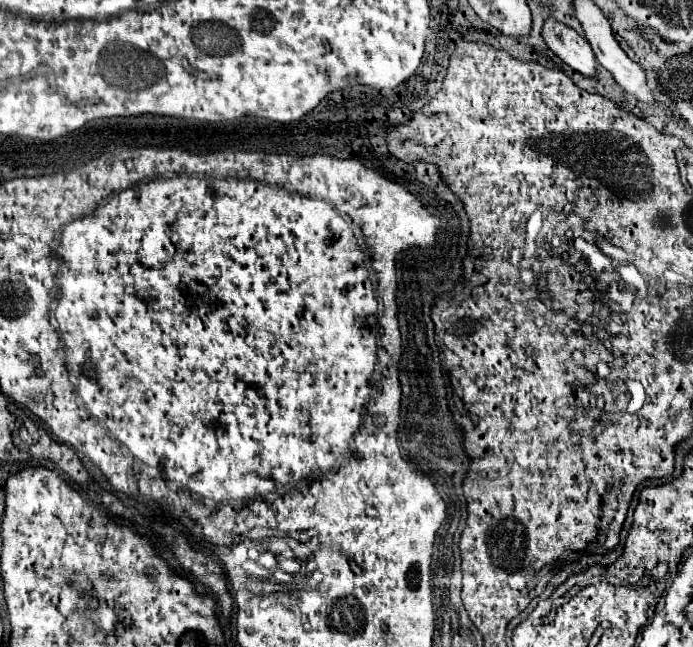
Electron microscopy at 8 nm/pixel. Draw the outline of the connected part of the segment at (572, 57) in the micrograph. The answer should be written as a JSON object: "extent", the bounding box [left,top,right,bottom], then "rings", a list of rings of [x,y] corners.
{"extent":[543,21,597,77],"rings":[[[547,21],[543,25],[543,39],[547,47],[577,73],[583,77],[597,77],[597,59],[585,37],[557,21]]]}

